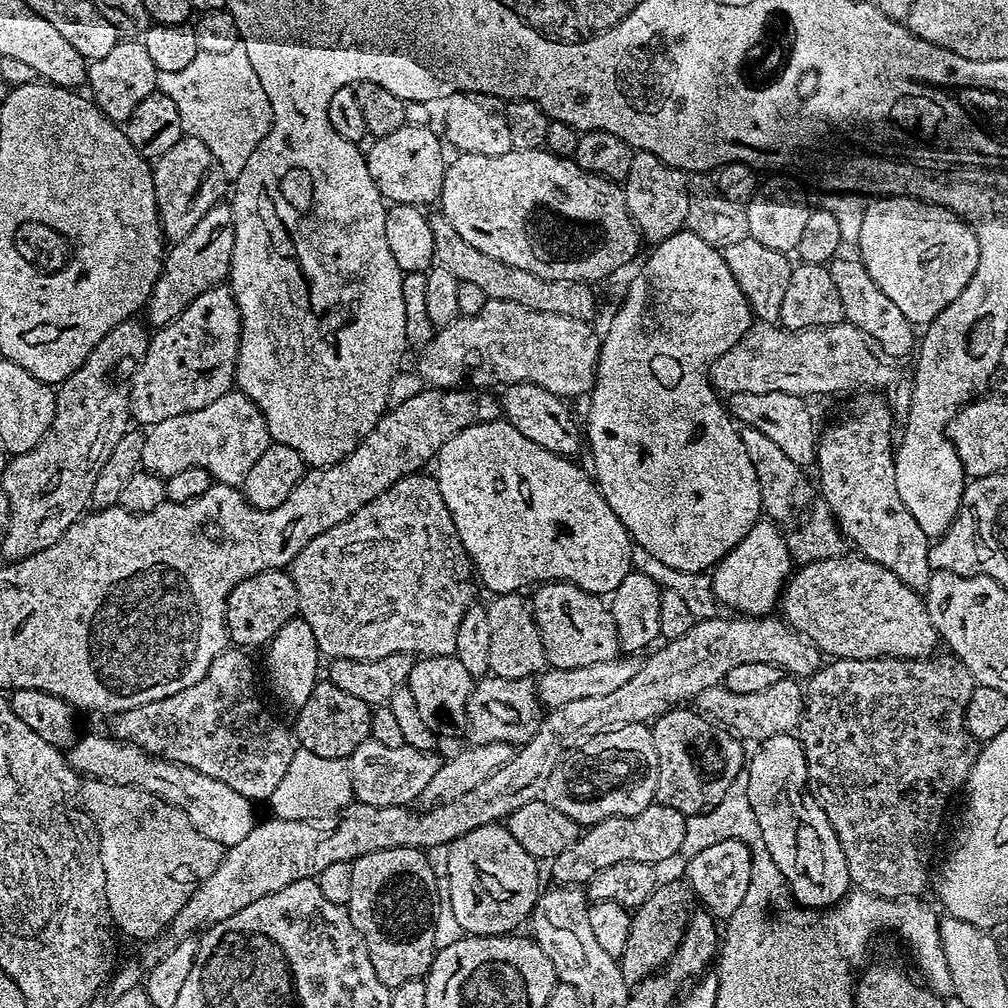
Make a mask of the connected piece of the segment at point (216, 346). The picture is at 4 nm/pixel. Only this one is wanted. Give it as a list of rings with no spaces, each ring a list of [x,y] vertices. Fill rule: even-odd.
[[[217,286],[198,294],[178,318],[174,318],[163,328],[151,333],[148,349],[137,363],[136,373],[132,376],[132,389],[128,395],[128,410],[133,421],[143,426],[166,422],[166,418],[178,418],[178,414],[190,414],[218,402],[228,392],[233,391],[236,354],[240,349],[239,312],[227,287]]]

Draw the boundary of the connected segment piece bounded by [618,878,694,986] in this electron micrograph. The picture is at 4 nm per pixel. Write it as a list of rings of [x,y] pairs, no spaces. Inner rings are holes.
[[[683,879],[657,883],[655,890],[632,912],[630,934],[626,937],[626,950],[618,957],[622,978],[631,986],[652,975],[667,964],[676,952],[680,938],[688,925],[694,908],[694,893]],[[693,904],[693,905],[692,905]]]

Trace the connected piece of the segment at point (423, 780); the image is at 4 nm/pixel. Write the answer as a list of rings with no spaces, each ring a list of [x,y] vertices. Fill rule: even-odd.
[[[368,739],[350,754],[346,761],[352,794],[357,804],[366,806],[398,806],[403,808],[417,801],[422,790],[434,774],[438,774],[442,760],[432,752],[423,752],[411,748],[409,744],[402,746],[382,746],[382,742]]]

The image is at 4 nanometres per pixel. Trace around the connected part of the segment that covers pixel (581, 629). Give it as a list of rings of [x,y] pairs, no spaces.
[[[563,582],[545,583],[540,590],[536,608],[534,604],[534,619],[544,647],[544,659],[551,667],[590,666],[594,662],[615,660],[621,655],[612,609],[599,600],[601,597],[597,593]]]

